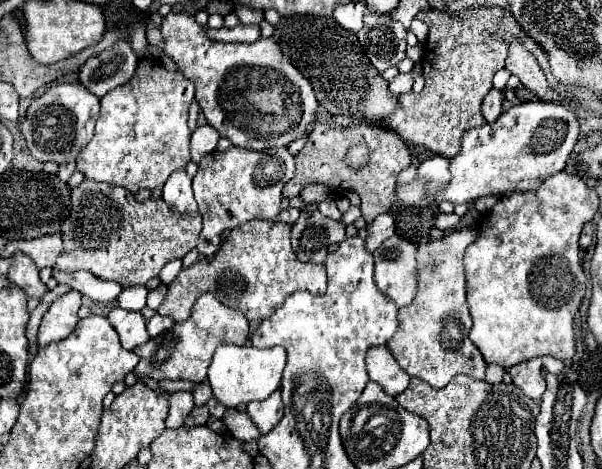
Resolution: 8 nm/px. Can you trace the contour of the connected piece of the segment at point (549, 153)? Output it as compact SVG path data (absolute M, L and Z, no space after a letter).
M529 100L511 106L493 124L473 128L463 136L461 152L451 158L451 182L431 204L449 200L453 204L473 202L481 196L535 190L545 178L561 172L579 136L579 118L573 108L557 102Z

